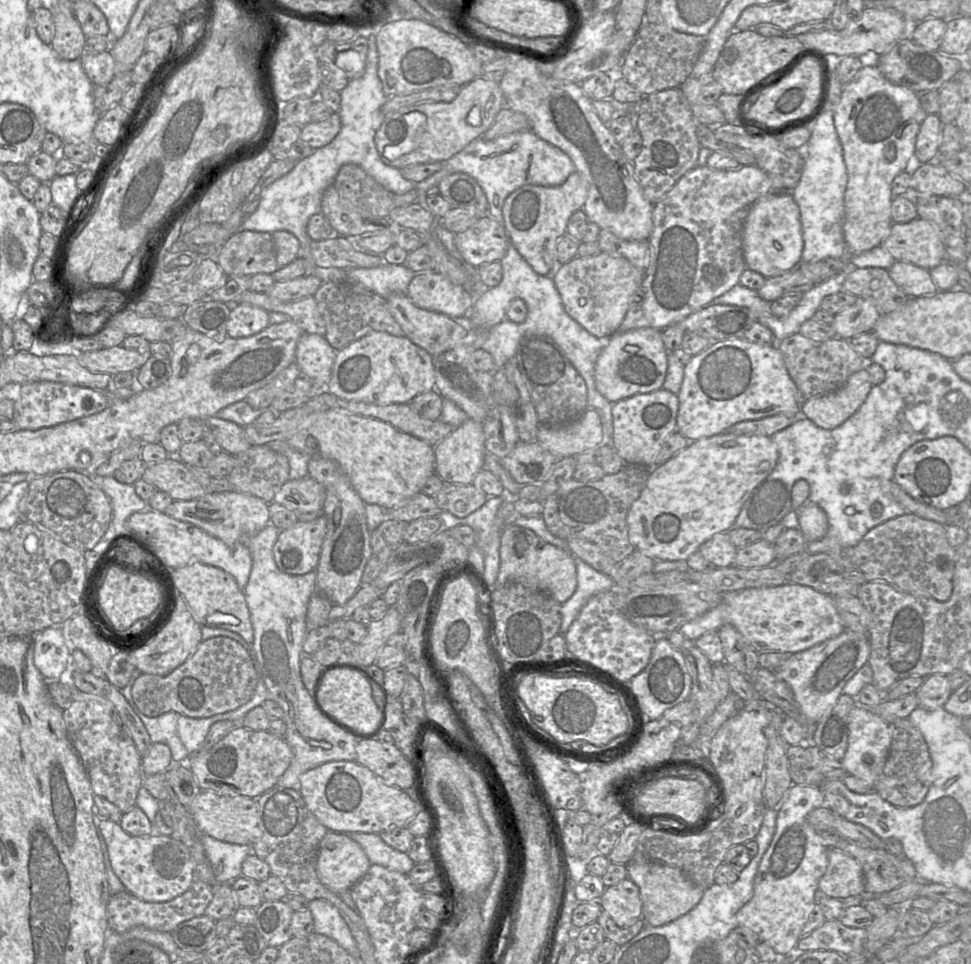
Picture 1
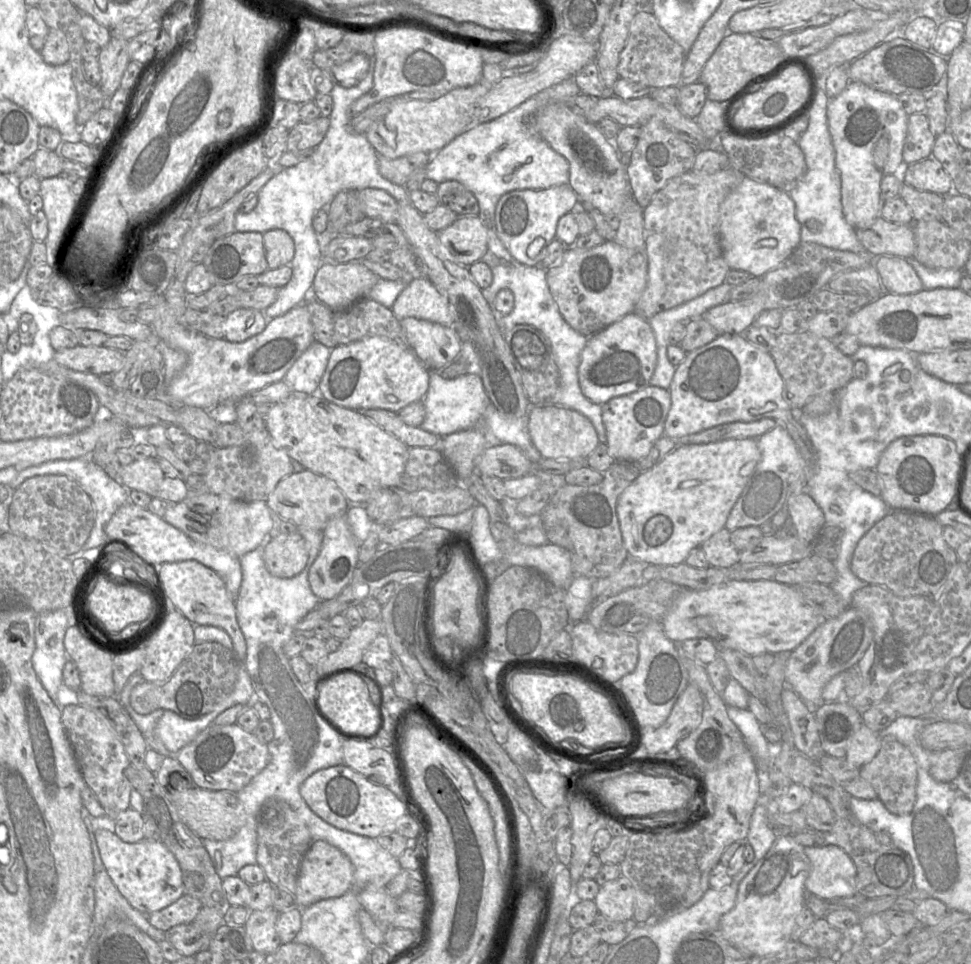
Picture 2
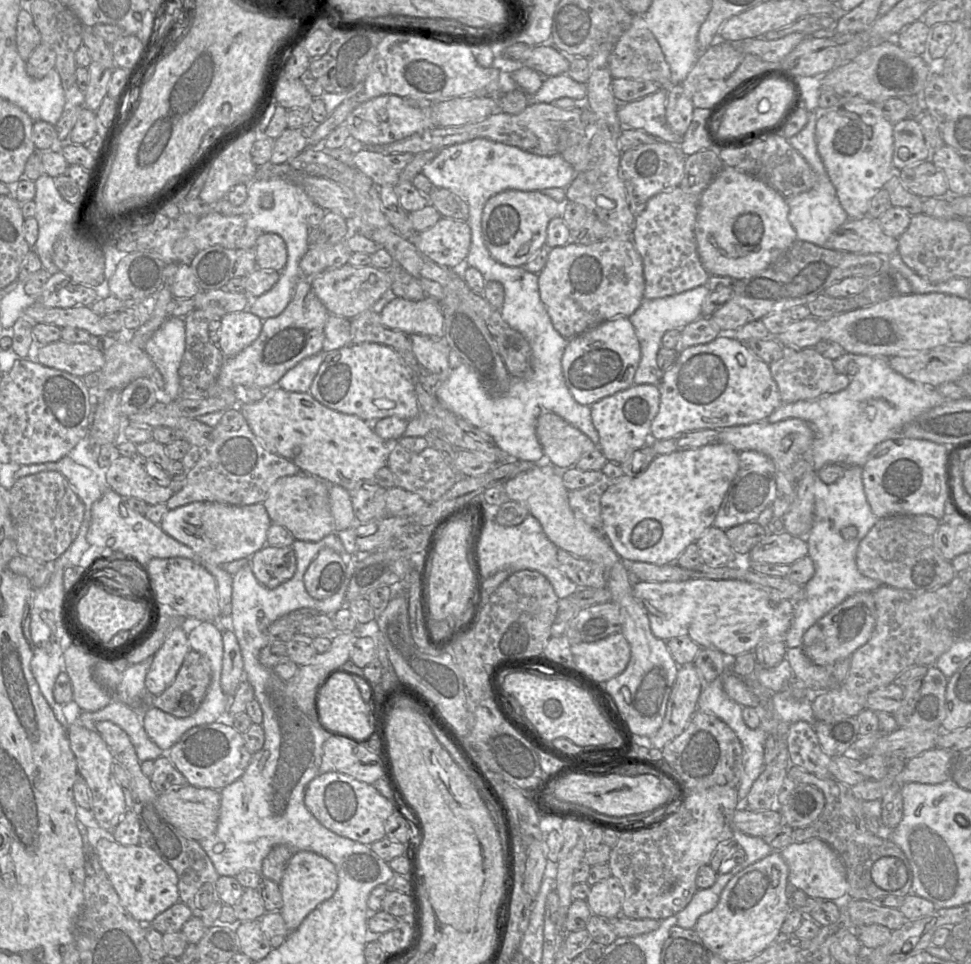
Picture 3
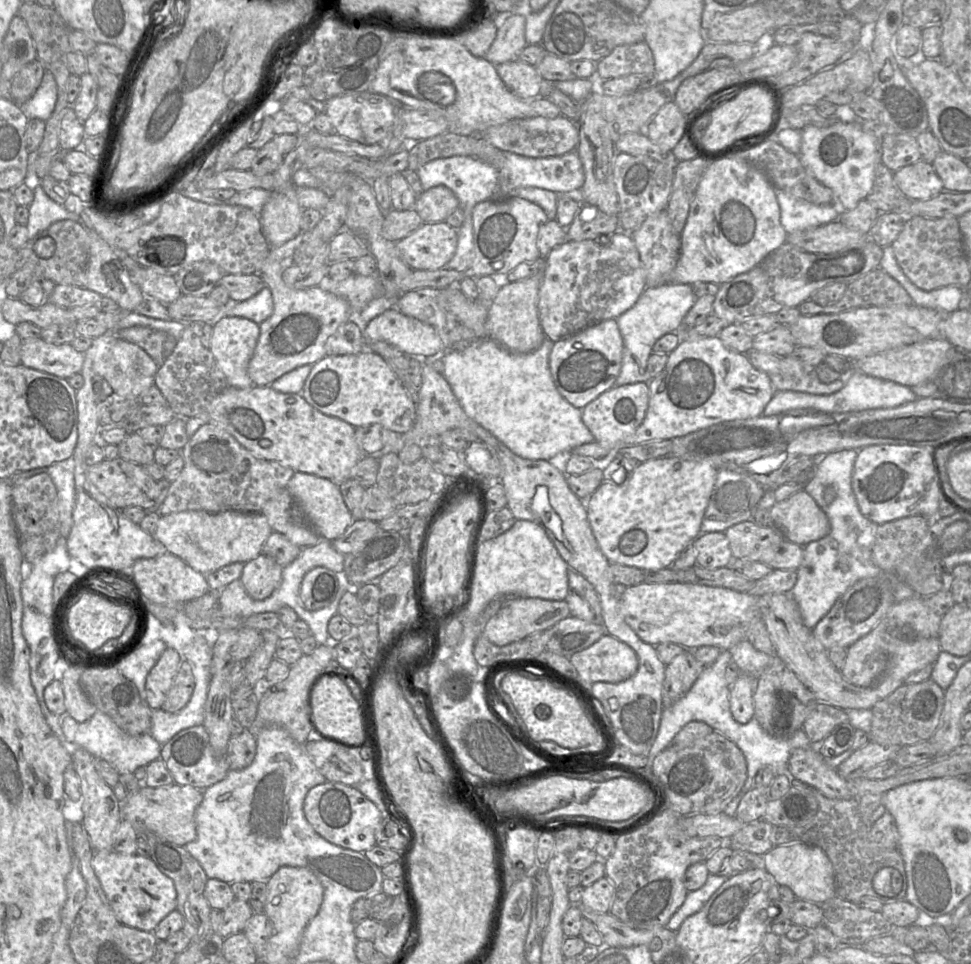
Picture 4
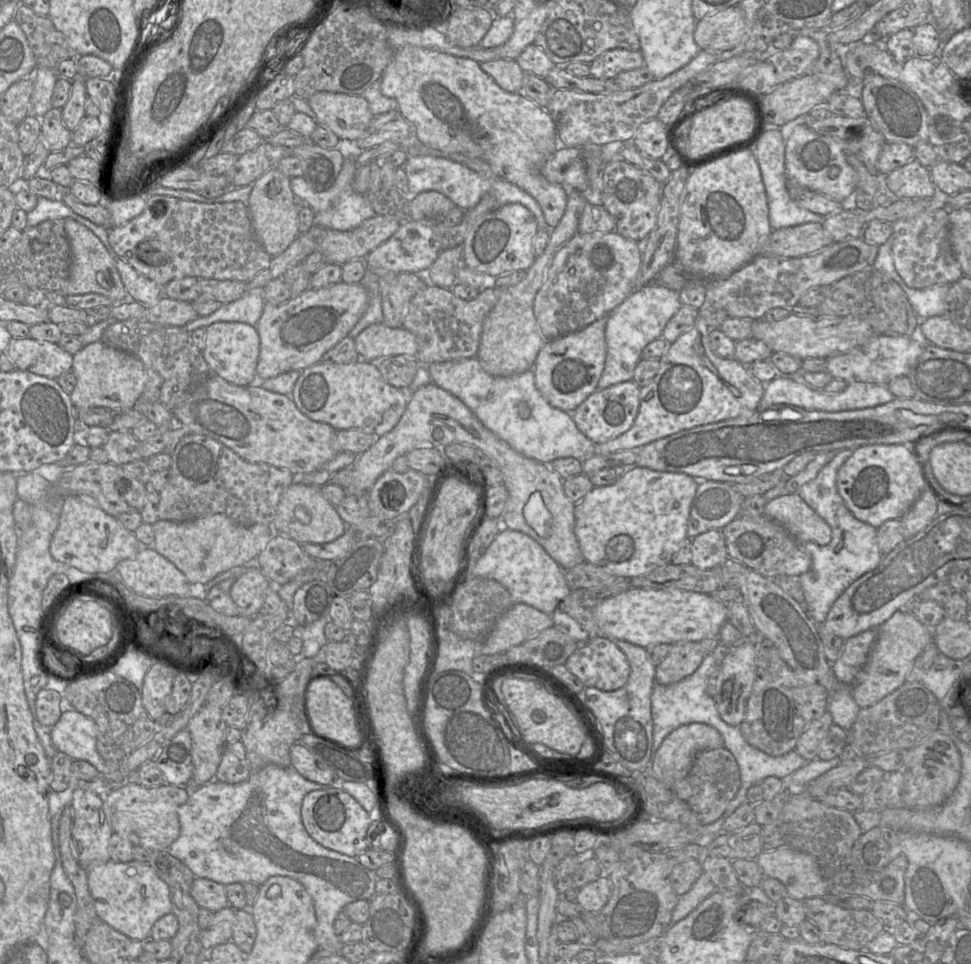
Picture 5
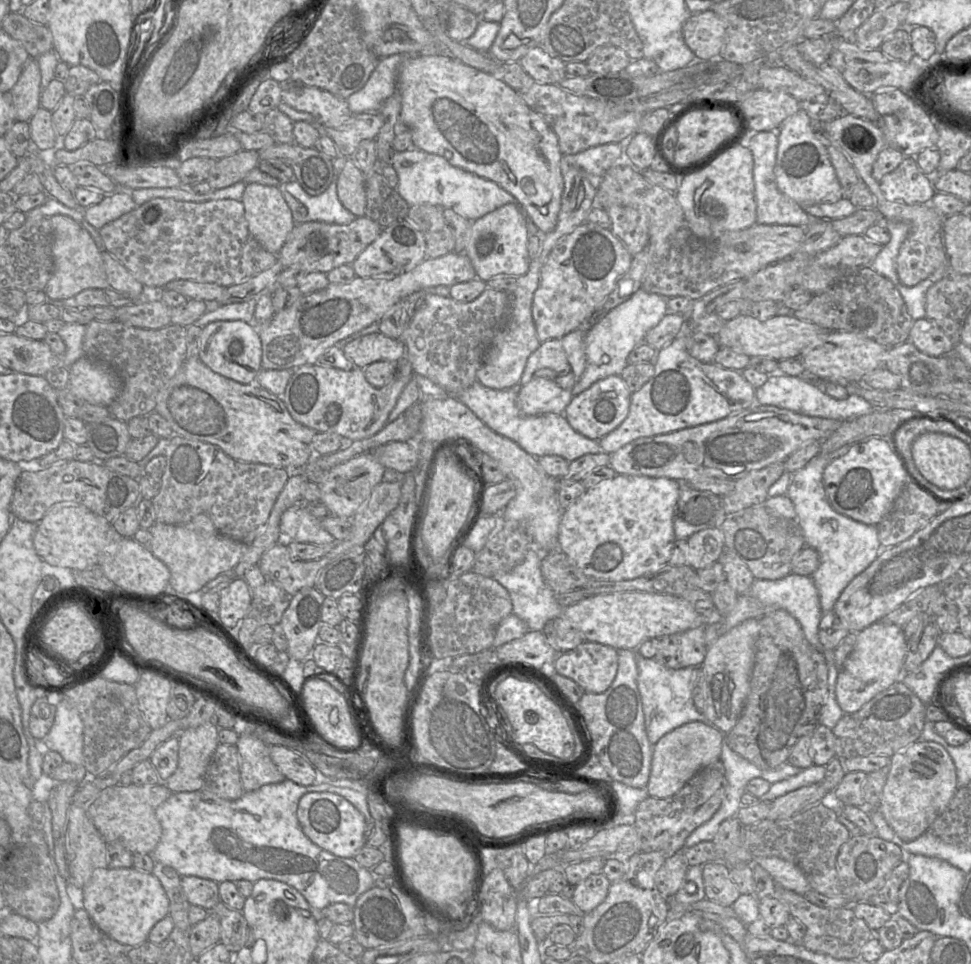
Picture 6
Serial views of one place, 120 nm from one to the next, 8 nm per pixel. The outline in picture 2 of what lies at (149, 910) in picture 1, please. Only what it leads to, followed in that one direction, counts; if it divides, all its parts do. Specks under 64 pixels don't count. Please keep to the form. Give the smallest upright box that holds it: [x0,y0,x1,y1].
[148,894,202,932]

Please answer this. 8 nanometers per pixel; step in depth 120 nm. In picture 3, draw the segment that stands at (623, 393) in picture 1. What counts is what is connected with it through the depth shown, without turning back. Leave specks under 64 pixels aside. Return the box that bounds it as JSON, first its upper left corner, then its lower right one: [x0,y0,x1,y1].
[561,316,641,406]

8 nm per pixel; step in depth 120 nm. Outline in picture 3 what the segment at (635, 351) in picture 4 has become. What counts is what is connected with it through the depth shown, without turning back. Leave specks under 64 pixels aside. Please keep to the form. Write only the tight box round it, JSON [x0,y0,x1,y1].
[628,285,710,385]

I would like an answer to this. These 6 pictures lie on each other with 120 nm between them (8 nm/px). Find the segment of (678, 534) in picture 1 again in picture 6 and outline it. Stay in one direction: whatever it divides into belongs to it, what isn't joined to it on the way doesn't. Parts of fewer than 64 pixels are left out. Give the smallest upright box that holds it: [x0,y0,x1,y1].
[558,475,681,580]

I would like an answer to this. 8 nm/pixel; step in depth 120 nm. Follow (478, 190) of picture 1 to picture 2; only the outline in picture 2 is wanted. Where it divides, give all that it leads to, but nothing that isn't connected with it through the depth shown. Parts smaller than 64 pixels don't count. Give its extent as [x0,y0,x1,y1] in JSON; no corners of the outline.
[435,180,480,217]

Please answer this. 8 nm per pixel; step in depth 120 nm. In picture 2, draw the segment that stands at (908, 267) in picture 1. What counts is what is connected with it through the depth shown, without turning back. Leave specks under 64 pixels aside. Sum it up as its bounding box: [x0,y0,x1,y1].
[873,255,925,295]

